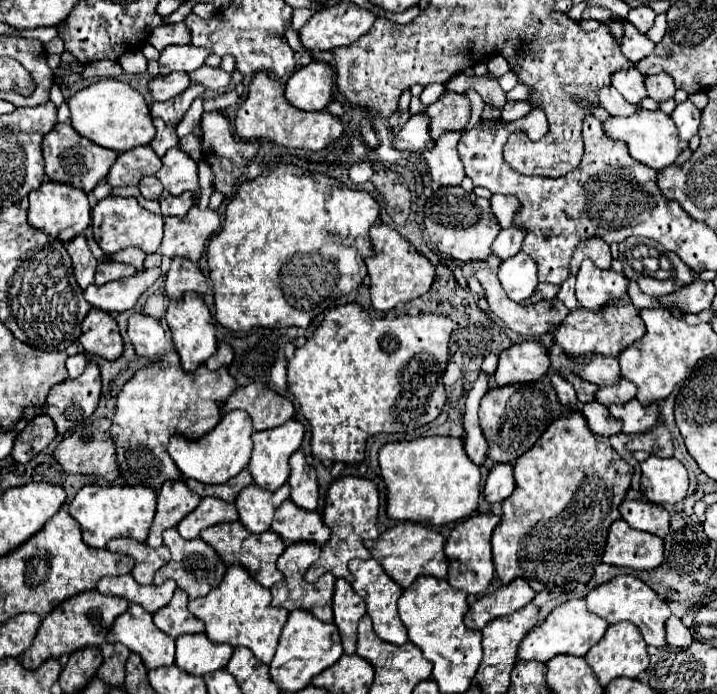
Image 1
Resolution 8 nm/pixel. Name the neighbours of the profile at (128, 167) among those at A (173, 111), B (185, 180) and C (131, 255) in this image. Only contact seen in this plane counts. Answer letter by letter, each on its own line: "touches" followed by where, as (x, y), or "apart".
A: apart
B: touches (159, 168)
C: apart

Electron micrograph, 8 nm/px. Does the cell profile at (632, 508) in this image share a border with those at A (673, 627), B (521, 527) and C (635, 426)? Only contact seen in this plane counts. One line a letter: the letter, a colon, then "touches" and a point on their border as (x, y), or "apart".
A: apart
B: touches (619, 510)
C: apart

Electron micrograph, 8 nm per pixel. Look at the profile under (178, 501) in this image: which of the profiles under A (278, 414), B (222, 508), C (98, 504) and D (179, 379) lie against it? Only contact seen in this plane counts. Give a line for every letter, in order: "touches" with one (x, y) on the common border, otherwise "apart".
A: apart
B: touches (189, 512)
C: touches (153, 518)
D: touches (168, 480)

